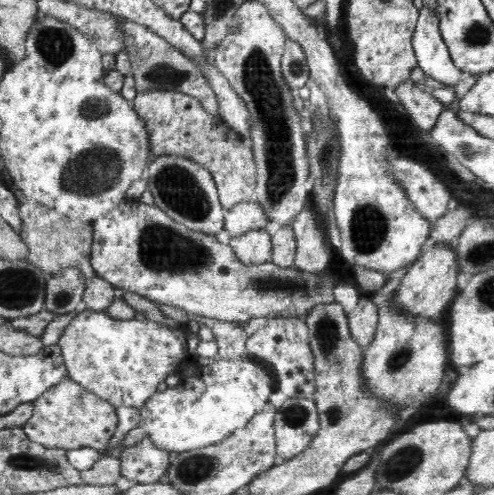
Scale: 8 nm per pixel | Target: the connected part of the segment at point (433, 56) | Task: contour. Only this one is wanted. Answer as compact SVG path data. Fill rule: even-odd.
M429 6L419 10L411 46L414 47L416 62L427 78L449 87L462 80L462 71L453 63L447 44L442 39L439 16Z

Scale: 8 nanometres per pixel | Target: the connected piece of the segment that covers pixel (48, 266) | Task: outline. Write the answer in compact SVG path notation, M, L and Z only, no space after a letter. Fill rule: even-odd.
M32 199L20 201L19 215L22 219L22 229L19 235L24 243L28 244L30 254L28 254L27 260L34 266L41 268L49 276L56 275L68 267L79 268L83 272L86 281L96 276L90 262L92 222L68 217Z

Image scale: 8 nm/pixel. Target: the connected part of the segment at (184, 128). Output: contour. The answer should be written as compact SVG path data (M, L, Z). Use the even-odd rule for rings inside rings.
M176 91L137 92L133 107L149 134L151 154L184 155L213 174L220 204L225 210L244 201L256 201L257 166L250 138L234 132L218 116L208 114L201 102Z

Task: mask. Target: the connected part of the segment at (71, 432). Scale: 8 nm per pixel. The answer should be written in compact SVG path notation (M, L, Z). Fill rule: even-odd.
M70 377L44 390L33 405L32 416L22 426L23 433L32 442L48 448L61 448L68 452L77 448L92 447L104 453L118 428L116 407L107 400L101 400Z

